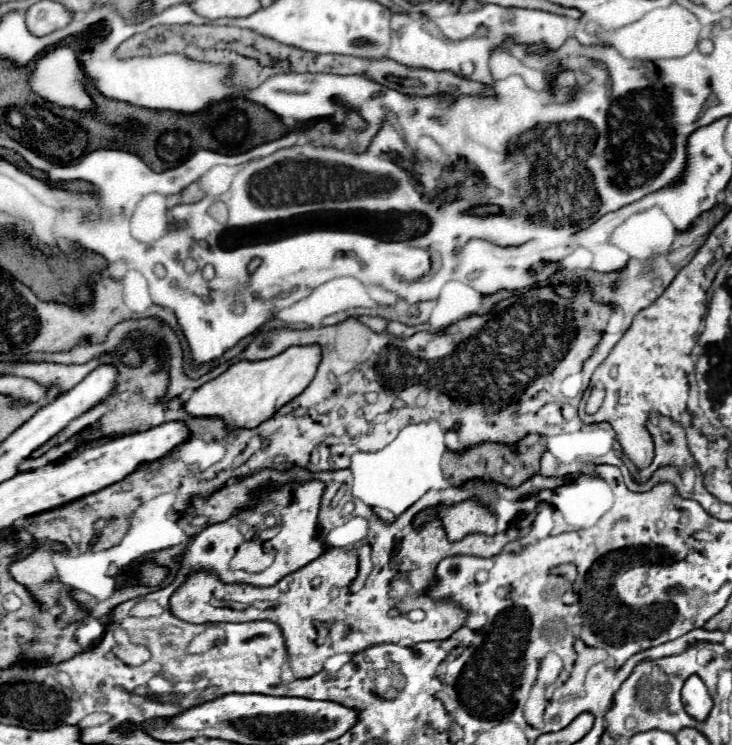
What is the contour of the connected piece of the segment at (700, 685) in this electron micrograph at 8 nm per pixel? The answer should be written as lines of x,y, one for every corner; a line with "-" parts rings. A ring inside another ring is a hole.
692,675
684,687
682,687
682,703
688,715
692,715
696,721
708,719
712,711
712,697
704,685
704,681
696,675

